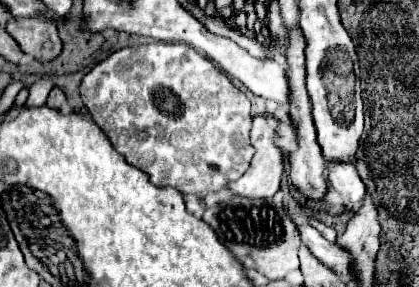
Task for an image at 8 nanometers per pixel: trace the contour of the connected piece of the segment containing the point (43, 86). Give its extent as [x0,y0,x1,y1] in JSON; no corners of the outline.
[26,79,54,107]

